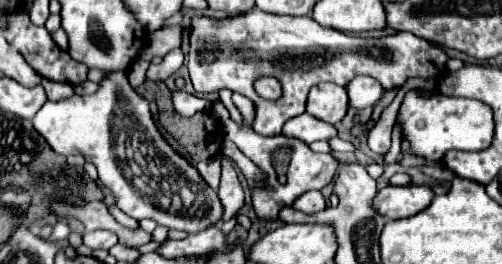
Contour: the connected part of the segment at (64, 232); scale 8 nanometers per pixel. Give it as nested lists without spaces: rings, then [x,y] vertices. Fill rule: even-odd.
[[[58,219],[56,223],[54,223],[54,231],[52,231],[52,235],[48,237],[48,241],[56,241],[56,239],[66,239],[70,235],[70,227],[62,221],[62,219]]]

